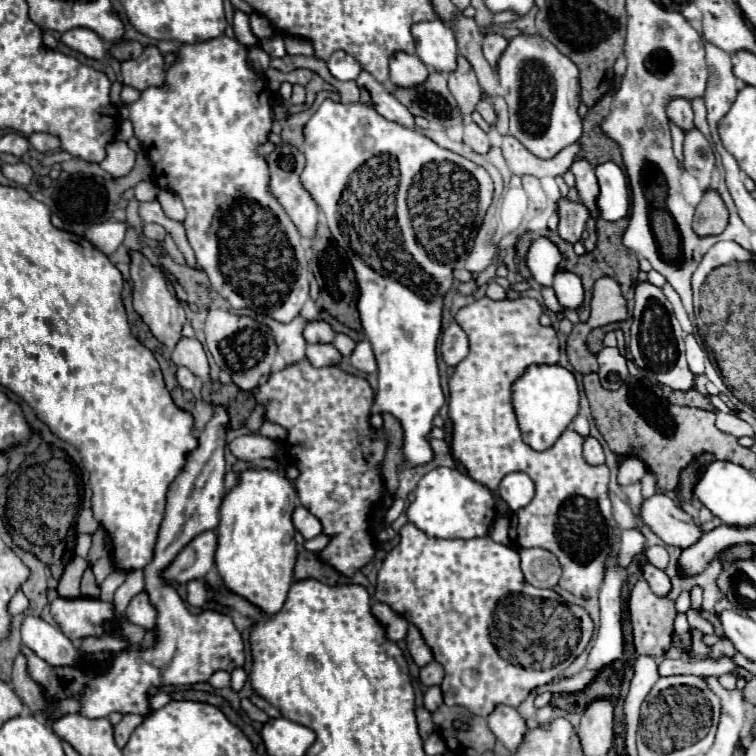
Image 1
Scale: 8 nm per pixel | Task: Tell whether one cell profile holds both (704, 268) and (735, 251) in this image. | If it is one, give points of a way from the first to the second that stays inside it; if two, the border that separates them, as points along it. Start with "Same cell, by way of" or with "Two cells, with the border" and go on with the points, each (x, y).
Same cell, by way of (719, 257)

